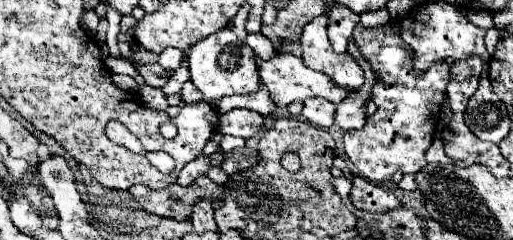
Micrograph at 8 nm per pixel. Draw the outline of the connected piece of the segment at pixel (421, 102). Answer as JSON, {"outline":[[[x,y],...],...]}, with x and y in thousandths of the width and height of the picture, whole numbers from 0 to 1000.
{"outline":[[[698,96],[686,138],[686,171],[733,304],[721,413],[737,454],[713,496],[710,538],[671,554],[671,629],[698,721],[729,763],[760,754],[772,713],[815,721],[830,688],[827,646],[846,571],[827,546],[827,513],[850,513],[858,496],[858,438],[869,404],[877,279],[869,254],[850,254],[827,304],[811,304],[803,271],[811,229],[795,188],[788,188],[788,163],[780,163],[780,113],[772,96],[741,113],[706,113],[706,96]]]}

